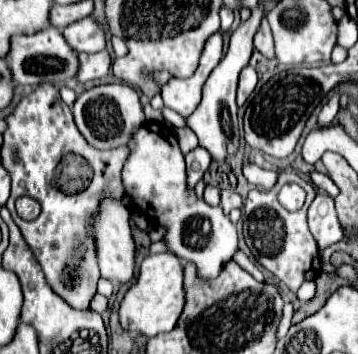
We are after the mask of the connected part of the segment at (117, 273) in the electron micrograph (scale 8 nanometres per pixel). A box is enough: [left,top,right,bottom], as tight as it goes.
[94,196,134,284]

